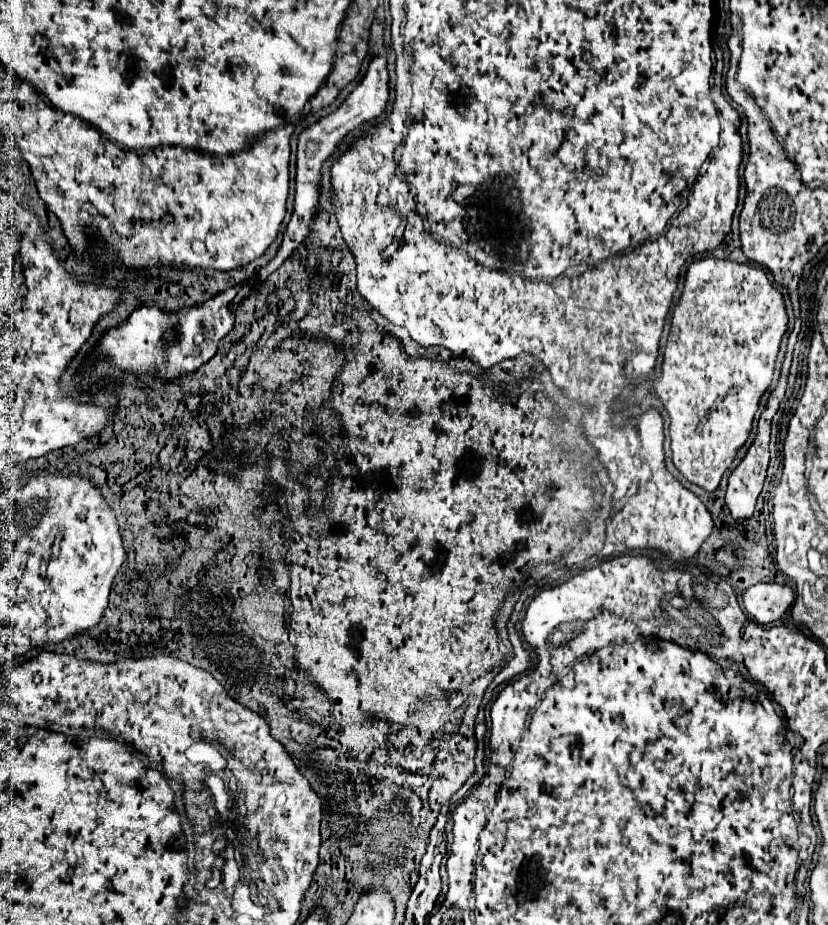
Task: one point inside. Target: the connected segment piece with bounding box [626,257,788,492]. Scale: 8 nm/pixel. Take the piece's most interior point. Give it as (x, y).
(726, 330)

